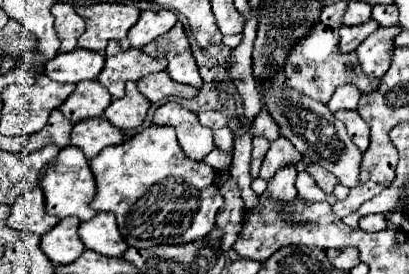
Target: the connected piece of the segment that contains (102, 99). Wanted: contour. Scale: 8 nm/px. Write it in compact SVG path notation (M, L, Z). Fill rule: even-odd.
M82 81L76 85L74 93L62 103L60 111L72 123L100 117L104 109L110 105L110 93L98 81Z

